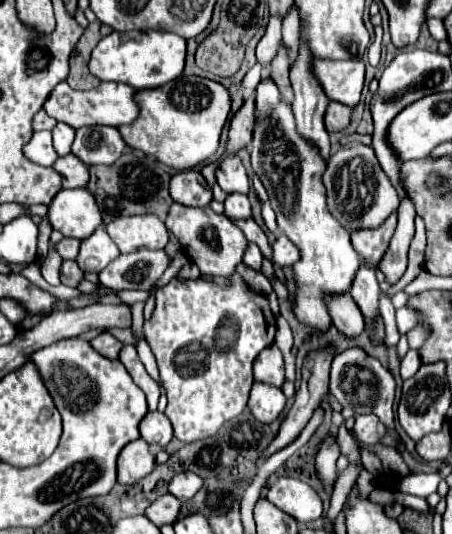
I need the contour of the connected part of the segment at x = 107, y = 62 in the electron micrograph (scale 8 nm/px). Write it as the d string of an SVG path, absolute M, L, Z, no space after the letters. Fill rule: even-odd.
M112 32L104 36L92 50L88 68L102 82L122 82L136 90L158 88L176 80L184 70L186 40L172 32Z

